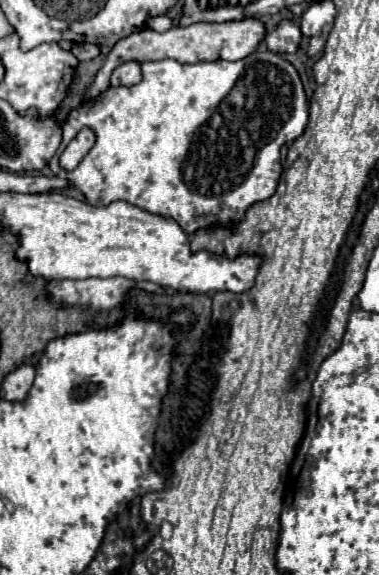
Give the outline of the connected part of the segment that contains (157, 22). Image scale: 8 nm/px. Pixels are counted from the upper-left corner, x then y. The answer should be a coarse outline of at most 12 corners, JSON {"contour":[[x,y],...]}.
{"contour":[[168,16],[150,17],[146,25],[157,32],[173,27]]}

